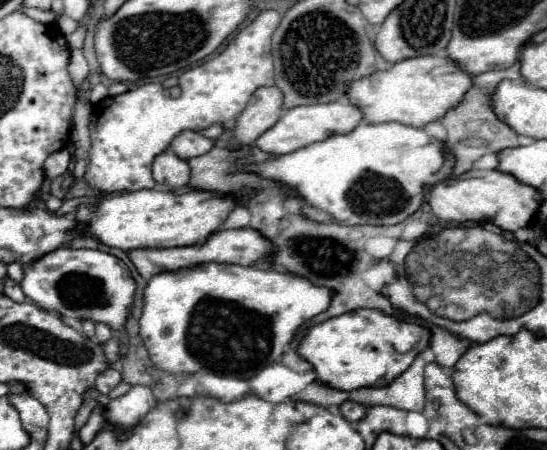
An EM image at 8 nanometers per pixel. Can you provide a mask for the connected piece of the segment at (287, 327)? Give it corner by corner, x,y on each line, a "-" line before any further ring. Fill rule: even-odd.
203,264
179,272
153,276
145,288
145,306
139,320
141,338
153,364
167,374
219,374
249,380
255,370
277,362
299,328
329,308
333,290
295,274
259,270
237,264

